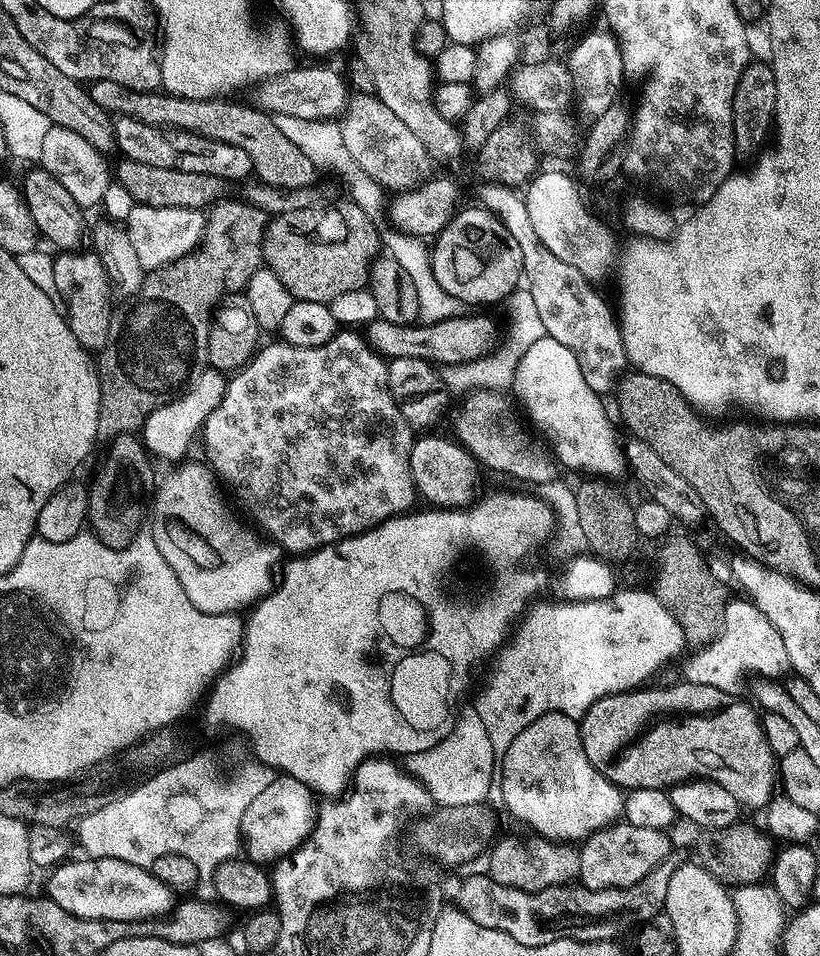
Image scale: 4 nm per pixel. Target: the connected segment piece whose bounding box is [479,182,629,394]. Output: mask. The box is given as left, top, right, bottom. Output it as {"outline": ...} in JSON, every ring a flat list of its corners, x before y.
{"outline":[[489,182,481,185,479,203,500,219,502,226,506,226,510,238,514,238,518,246,522,256,522,280,530,298,534,298,534,306,542,318,544,335,554,338,554,342,562,342,562,346,566,346,576,356,578,366,582,366,582,378,586,378,586,386,590,386,590,390,607,394,613,387,613,391,621,383,629,367,628,355,624,349,624,335,620,333,620,325,616,318,612,318,603,298,592,289,593,281,585,277,581,270,574,269,569,263,550,254,550,250,538,240,538,235,534,234,533,225,530,223,524,197,515,187]]}

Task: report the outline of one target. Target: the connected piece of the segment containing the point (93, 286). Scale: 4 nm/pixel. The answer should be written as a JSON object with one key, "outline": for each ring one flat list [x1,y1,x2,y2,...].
{"outline":[[64,250,54,259,54,282,57,293,64,295,62,308,70,330,74,330,74,338,83,348,99,350,106,346,110,338,110,326,114,323,114,312,108,309,108,292,110,285,107,272,103,270,102,262,92,250]]}

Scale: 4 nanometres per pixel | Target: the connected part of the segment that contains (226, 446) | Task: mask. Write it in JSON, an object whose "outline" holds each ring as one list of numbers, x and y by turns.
{"outline":[[337,331,335,336,331,336,320,346,294,346,283,342,268,345,265,343,259,349,261,352,257,351,252,359,227,381,222,402,218,402,210,418,206,418,202,429,205,456,203,459,214,473,215,479,236,495,237,502,248,511,249,518,253,520,251,523,261,533,269,532,264,534,271,537,285,553,292,552,288,554,315,552,318,548,343,540,345,536,356,536,376,524,381,524,384,520,389,520,392,516,399,516,401,512,409,511,415,505,412,503,418,500,418,493,410,474,410,450,414,429,404,417,401,405,392,397,388,385,388,360,381,356,361,333,359,336,356,332,359,331]]}

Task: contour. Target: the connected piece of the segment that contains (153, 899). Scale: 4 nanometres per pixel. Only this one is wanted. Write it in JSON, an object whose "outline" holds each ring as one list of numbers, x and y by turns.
{"outline":[[114,858,83,859,57,864,47,873,47,899,62,906,62,910,78,918,114,922,148,920,152,916,167,916,173,911,174,892,153,876,149,869]]}

